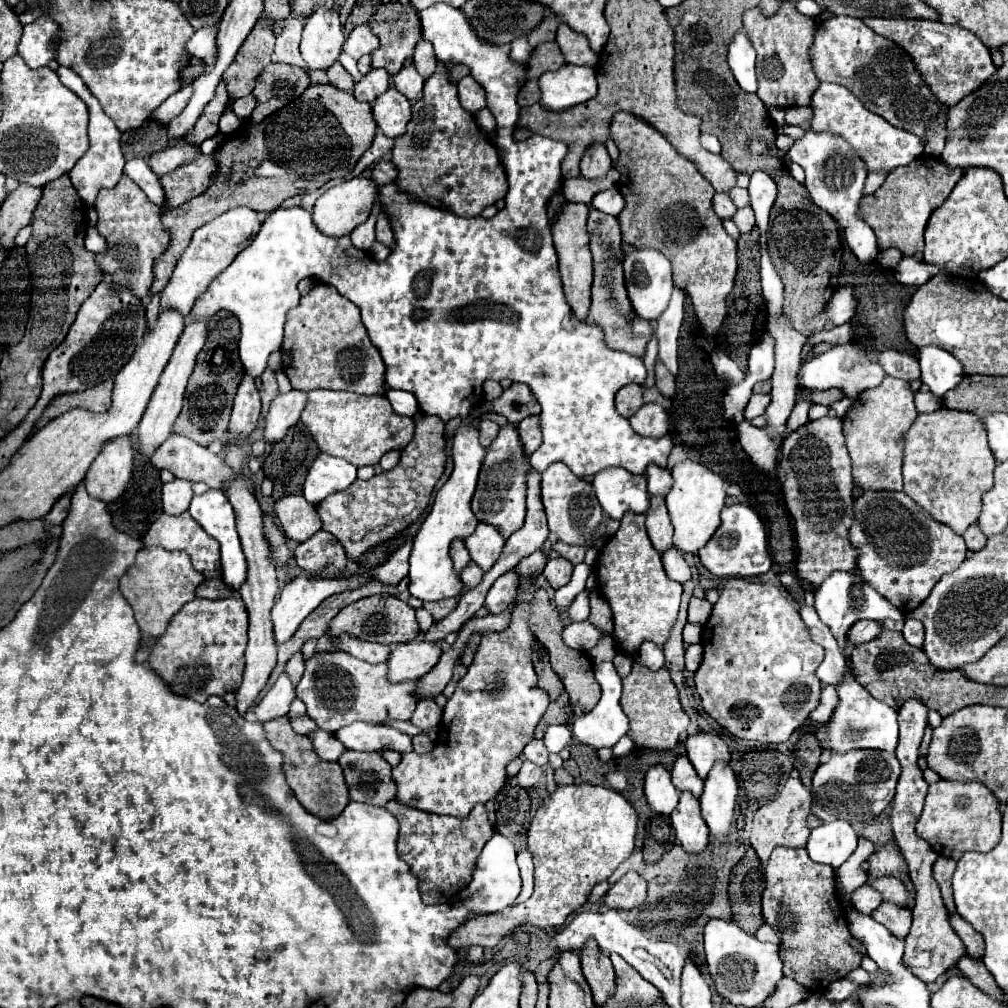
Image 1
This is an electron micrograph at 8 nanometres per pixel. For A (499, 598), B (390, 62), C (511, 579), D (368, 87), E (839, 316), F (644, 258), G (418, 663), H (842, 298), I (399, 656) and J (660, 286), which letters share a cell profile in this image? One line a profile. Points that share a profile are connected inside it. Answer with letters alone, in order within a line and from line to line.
A C
B
D
E H
F J
G I

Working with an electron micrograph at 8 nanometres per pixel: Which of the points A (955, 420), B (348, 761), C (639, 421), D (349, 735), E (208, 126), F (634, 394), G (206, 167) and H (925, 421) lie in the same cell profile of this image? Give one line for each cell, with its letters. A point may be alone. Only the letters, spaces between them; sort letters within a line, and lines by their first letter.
A H
B
C
D
E
F
G

